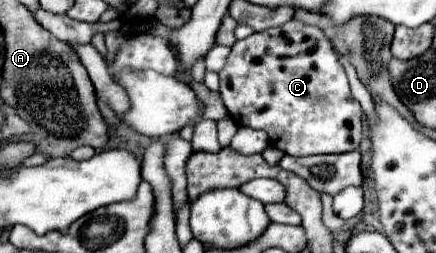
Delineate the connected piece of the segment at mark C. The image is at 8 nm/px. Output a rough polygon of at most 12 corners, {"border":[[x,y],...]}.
{"border":[[319,27],[237,41],[237,125],[293,157],[361,143],[361,105]]}

